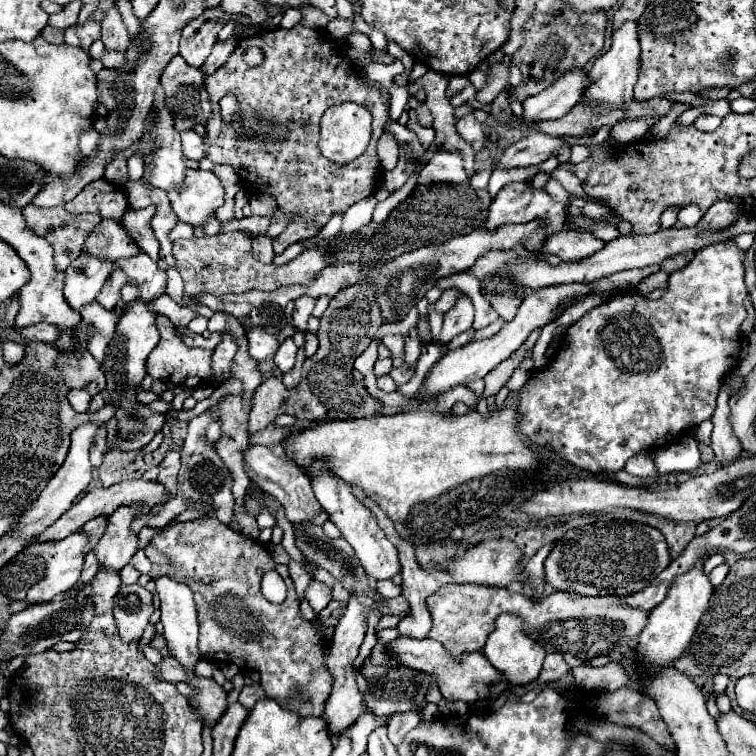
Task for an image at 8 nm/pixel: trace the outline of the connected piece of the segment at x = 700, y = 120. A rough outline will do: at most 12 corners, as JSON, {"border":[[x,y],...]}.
{"border":[[698,116],[694,126],[700,130],[716,130],[718,116]]}

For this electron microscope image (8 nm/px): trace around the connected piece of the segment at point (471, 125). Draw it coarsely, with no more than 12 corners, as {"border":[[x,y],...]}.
{"border":[[474,114],[456,122],[458,134],[480,152],[486,146],[484,128]]}

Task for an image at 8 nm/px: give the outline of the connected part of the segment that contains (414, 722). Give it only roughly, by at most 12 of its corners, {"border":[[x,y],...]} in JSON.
{"border":[[418,712],[388,720],[388,738],[400,746],[420,722]]}

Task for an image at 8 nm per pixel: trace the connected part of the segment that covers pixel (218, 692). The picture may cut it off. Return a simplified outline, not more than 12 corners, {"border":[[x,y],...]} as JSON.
{"border":[[190,678],[198,690],[190,700],[202,722],[214,726],[228,708],[214,680]]}

